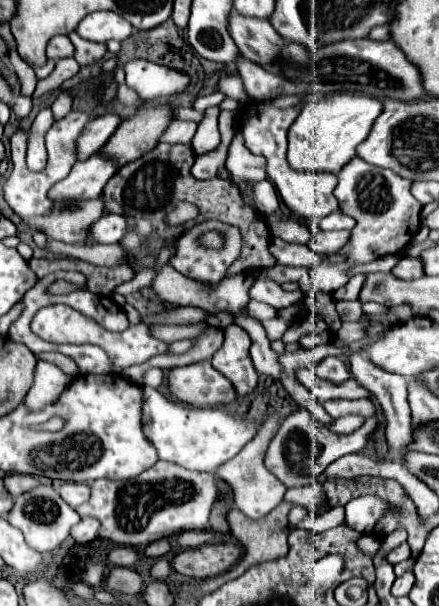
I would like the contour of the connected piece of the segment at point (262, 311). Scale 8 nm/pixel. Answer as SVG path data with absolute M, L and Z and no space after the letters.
M250 301L248 303L248 315L258 319L258 321L266 321L266 319L274 319L278 317L278 309L266 305L266 303L258 303L258 301Z

